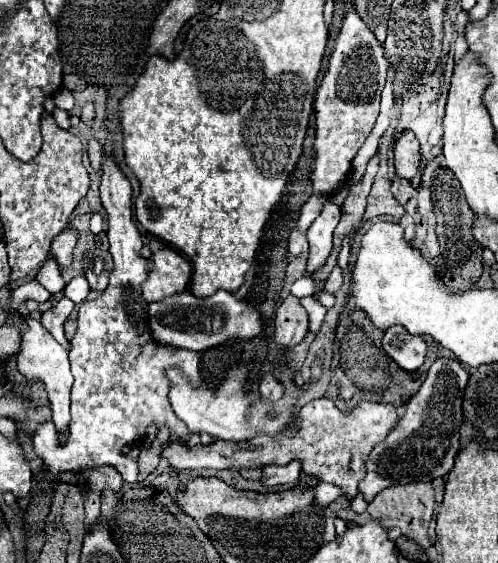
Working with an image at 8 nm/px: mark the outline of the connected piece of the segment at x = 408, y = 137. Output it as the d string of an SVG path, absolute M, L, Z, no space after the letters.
M405 131L395 141L395 171L403 179L413 179L419 173L421 149L415 133Z

